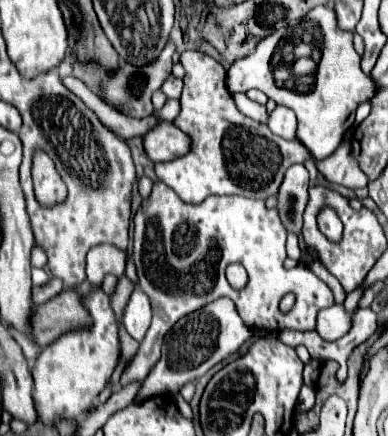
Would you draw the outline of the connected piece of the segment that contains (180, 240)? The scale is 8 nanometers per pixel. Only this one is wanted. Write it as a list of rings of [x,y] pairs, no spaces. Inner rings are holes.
[[[154,182],[152,194],[142,200],[142,206],[134,216],[134,226],[132,260],[138,270],[138,284],[152,304],[152,324],[140,342],[138,352],[122,372],[122,386],[144,380],[160,360],[164,334],[182,316],[216,298],[230,296],[246,326],[264,328],[268,332],[280,332],[284,328],[314,330],[318,310],[334,304],[332,290],[308,266],[284,270],[286,230],[278,212],[268,210],[262,200],[210,196],[202,204],[186,204],[172,188]],[[230,262],[240,262],[248,272],[248,284],[242,290],[234,290],[224,276]],[[288,292],[296,294],[296,304],[288,314],[282,314],[278,302]]]

